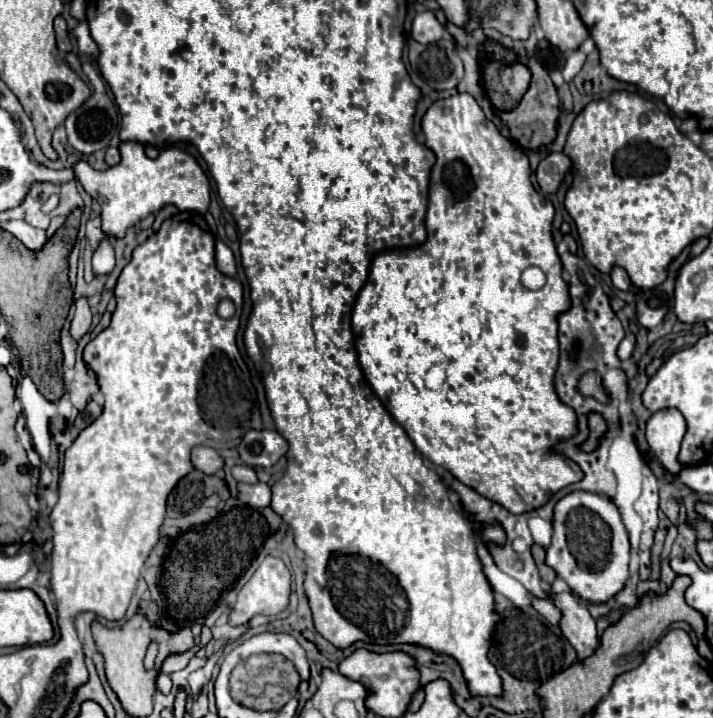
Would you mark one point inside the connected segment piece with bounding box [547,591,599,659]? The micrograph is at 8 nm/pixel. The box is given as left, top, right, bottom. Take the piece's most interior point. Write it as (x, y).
(576, 624)

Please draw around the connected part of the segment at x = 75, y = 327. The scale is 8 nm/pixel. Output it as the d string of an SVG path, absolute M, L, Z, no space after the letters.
M81 297L79 301L75 301L75 315L71 319L71 337L79 339L81 335L85 335L91 327L91 311L87 305L87 299Z

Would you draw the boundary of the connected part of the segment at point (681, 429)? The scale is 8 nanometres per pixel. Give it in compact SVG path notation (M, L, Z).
M661 409L653 413L647 421L647 443L649 449L655 453L659 463L669 473L679 473L681 463L677 461L681 439L687 431L685 417L677 409Z

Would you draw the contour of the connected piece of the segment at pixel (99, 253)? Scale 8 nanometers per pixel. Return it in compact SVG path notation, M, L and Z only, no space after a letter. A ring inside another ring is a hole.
M103 235L103 239L99 241L99 245L93 253L93 271L95 273L111 273L113 265L115 265L113 241L111 241L111 237Z

